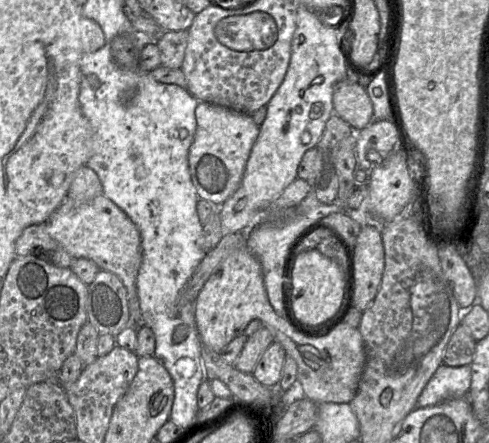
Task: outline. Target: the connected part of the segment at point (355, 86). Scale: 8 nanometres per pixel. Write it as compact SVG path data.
M348 78L338 82L333 92L334 113L359 132L373 121L373 105L365 87Z

